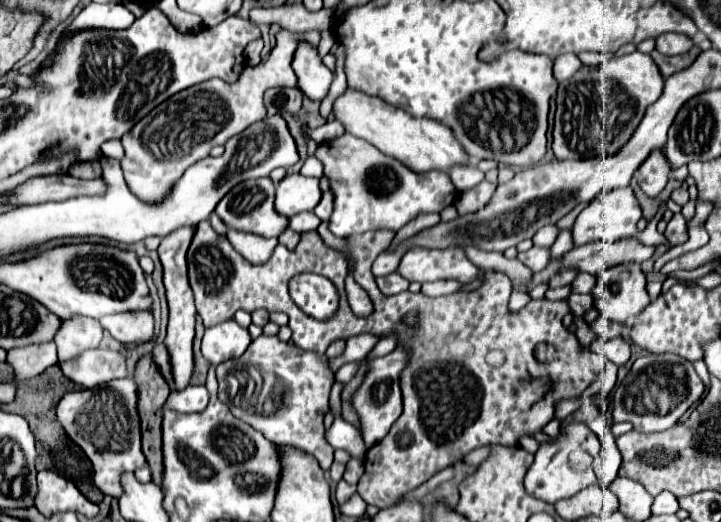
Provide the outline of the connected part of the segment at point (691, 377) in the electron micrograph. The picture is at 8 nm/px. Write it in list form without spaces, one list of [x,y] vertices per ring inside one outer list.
[[[647,354],[633,362],[629,374],[617,386],[613,394],[613,420],[631,422],[639,432],[667,430],[695,400],[699,400],[703,390],[703,382],[691,362],[679,358],[677,354]]]

